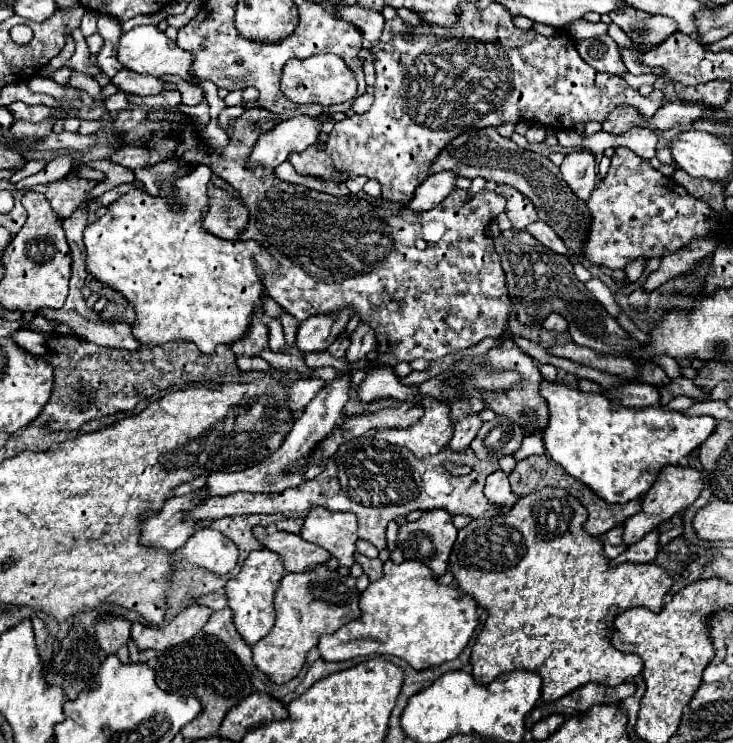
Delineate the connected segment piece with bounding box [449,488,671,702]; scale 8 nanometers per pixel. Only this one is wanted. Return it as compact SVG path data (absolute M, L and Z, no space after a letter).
M543 488L519 498L503 516L473 520L459 530L449 556L449 568L457 586L487 610L485 626L471 652L473 678L477 684L489 684L499 674L511 670L529 670L543 680L543 702L555 702L589 682L619 686L641 674L643 660L619 652L611 644L613 620L631 606L645 606L651 612L659 612L663 608L663 596L671 588L671 578L655 564L621 564L611 568L607 564L609 558L603 554L601 540L583 530L585 520L587 510L577 498L559 488Z

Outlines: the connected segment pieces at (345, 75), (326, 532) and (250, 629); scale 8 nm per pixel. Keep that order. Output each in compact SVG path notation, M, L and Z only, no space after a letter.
M315 54L305 60L289 60L283 68L281 90L293 102L345 102L357 94L355 74L335 54Z
M311 508L303 528L301 538L323 546L339 566L349 568L355 560L357 542L357 516L353 512L333 512L327 508Z
M263 548L263 550L251 552L243 568L239 570L239 574L225 584L225 596L227 596L227 606L233 612L233 624L249 646L253 646L257 640L267 636L269 630L273 628L273 622L275 622L273 592L283 576L285 576L285 568L281 564L281 558L275 552Z

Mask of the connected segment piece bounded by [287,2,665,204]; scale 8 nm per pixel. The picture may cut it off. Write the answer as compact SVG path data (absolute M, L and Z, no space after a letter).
M463 2L457 10L459 22L453 28L443 28L441 34L433 34L433 26L427 24L425 28L415 28L415 38L409 42L401 36L395 36L387 44L373 44L377 54L377 80L373 86L375 102L371 110L337 122L325 144L317 142L303 152L291 152L287 160L301 176L339 184L353 174L365 174L367 178L379 180L381 198L385 202L407 204L427 174L431 176L435 156L439 156L439 152L465 130L499 126L503 122L529 122L551 126L555 130L571 130L591 120L603 122L615 108L625 106L635 108L643 120L649 120L655 116L659 106L665 104L663 90L655 90L651 96L643 98L637 90L615 84L625 82L621 76L601 74L591 68L587 62L583 62L567 32L561 32L561 36L541 36L533 28L515 28L511 14L501 4L489 4L487 8L479 10L473 4Z

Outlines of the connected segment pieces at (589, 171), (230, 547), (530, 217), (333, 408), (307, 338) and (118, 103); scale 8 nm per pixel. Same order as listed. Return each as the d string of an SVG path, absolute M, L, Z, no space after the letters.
M585 150L569 152L561 164L561 174L569 188L575 192L575 196L583 202L589 202L589 196L595 190L597 182L595 156Z
M213 528L197 530L187 544L172 554L174 563L191 562L217 574L227 574L237 564L237 546Z
M499 186L497 190L501 190L501 194L507 198L505 214L509 216L513 228L527 230L527 226L533 224L539 218L537 212L535 212L535 206L531 204L531 200L527 200L515 188L511 188L511 186Z
M345 370L335 380L327 382L321 388L321 392L317 392L317 396L307 404L307 408L297 414L297 422L293 424L291 432L287 434L287 438L283 440L279 450L273 452L271 456L267 456L263 462L259 462L253 468L247 468L243 472L215 472L215 474L209 474L209 484L207 484L209 496L227 496L227 494L233 494L237 490L245 490L245 492L283 492L287 488L299 486L303 482L305 470L291 472L291 466L295 462L299 462L303 456L307 456L317 446L317 442L321 442L337 426L337 422L343 418L343 406L347 404L349 390L351 390L349 386L351 386L351 370Z
M313 316L297 330L297 348L301 352L323 352L341 334L343 326L333 320L335 316Z
M115 92L113 96L109 96L107 100L105 100L105 108L109 110L109 112L115 112L115 110L123 110L123 108L127 108L129 106L129 96L127 96L127 92Z

